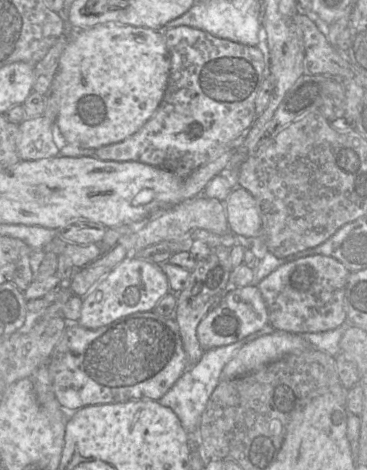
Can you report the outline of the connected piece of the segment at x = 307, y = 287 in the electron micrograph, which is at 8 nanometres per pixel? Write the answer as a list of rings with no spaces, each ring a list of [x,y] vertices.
[[[310,255],[279,266],[259,282],[268,311],[268,321],[276,330],[316,333],[338,328],[346,322],[346,286],[351,272],[338,260]]]

